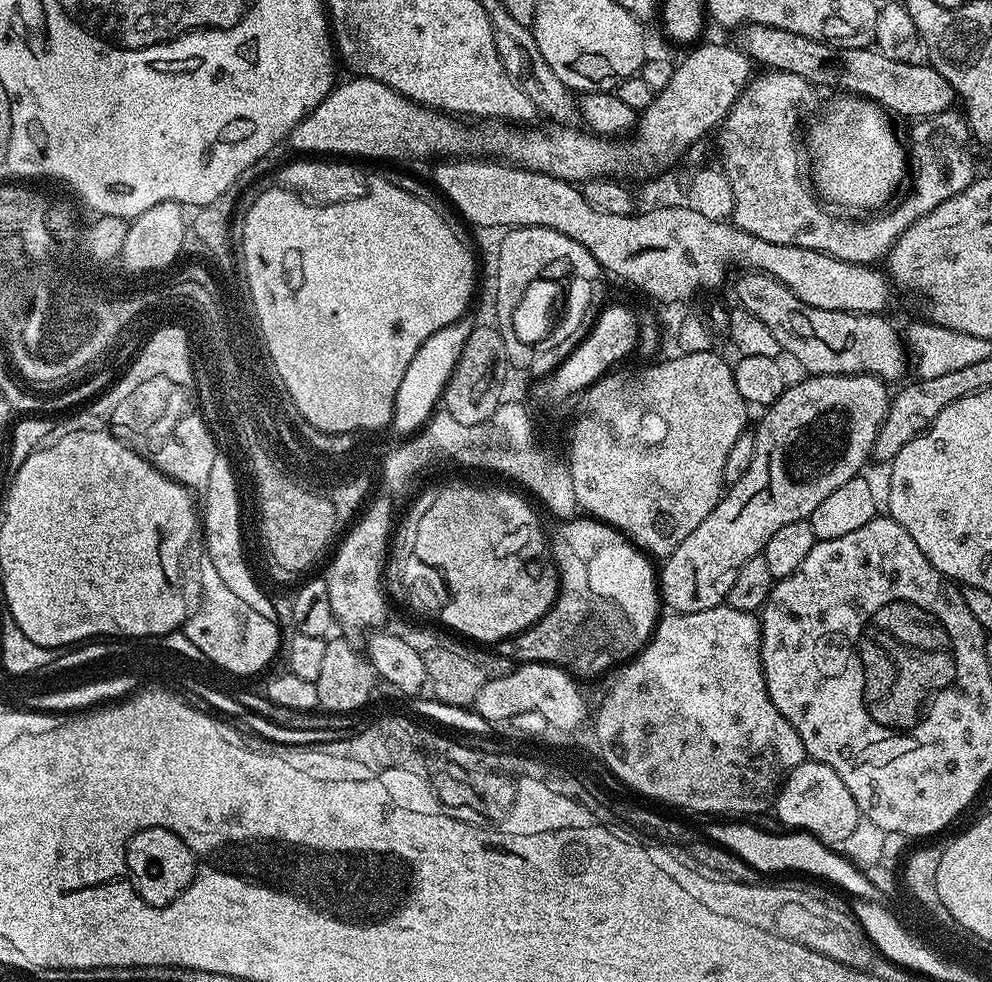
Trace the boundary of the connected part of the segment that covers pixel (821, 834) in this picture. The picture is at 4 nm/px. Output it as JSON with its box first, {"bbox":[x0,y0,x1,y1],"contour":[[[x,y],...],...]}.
{"bbox":[774,758,861,846],"contour":[[[808,758],[796,767],[780,785],[774,801],[774,815],[788,830],[799,830],[815,836],[823,844],[839,846],[854,831],[861,818],[854,794],[830,766]]]}

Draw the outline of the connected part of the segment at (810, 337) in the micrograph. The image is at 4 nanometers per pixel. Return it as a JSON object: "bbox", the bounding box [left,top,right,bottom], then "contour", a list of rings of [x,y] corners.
{"bbox":[736,271,910,382],"contour":[[[745,271],[736,280],[736,296],[739,307],[766,324],[767,329],[777,338],[782,353],[790,354],[805,369],[805,373],[813,376],[878,376],[885,382],[893,382],[904,371],[909,371],[910,357],[901,333],[884,314],[858,314],[857,312],[831,312],[818,310],[814,306],[806,306],[778,278],[765,272]]]}

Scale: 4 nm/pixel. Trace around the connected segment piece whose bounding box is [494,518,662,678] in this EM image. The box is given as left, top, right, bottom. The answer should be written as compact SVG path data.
M595 518L580 519L557 523L556 537L553 535L550 540L553 549L560 548L560 553L557 551L554 556L560 574L560 592L551 610L534 622L534 626L519 632L511 640L499 641L494 648L498 655L517 665L553 664L576 678L596 676L607 668L615 669L631 660L652 639L662 609L658 572L655 567L652 569L653 561L612 525Z

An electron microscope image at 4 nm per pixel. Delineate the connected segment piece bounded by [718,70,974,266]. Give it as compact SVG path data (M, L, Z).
M771 70L765 71L764 74L765 76L757 75L748 81L748 85L744 87L718 129L720 135L718 164L729 179L730 188L733 190L733 210L730 220L737 228L746 230L746 234L754 234L758 238L766 238L766 242L778 242L782 246L806 246L810 250L828 252L834 258L842 258L842 262L872 266L887 257L896 239L907 228L914 226L918 218L930 214L930 210L946 202L946 198L954 198L954 194L966 190L966 186L972 184L974 173L972 173L972 152L968 149L968 144L970 145L968 121L963 111L951 107L944 113L917 119L911 125L912 133L906 136L910 183L903 193L904 201L900 205L897 203L879 214L869 215L872 217L869 218L868 224L831 216L812 183L810 156L806 151L805 141L803 144L799 134L796 133L800 128L800 107L811 98L814 92L813 85L798 74Z

